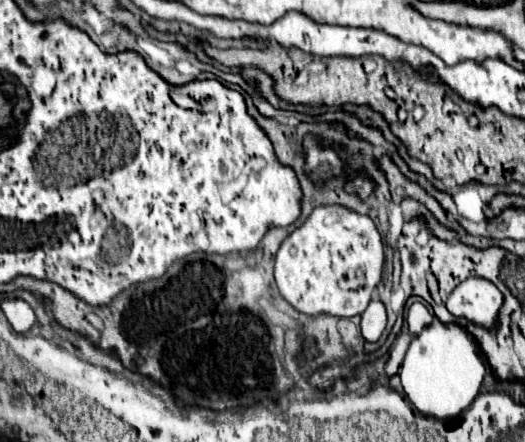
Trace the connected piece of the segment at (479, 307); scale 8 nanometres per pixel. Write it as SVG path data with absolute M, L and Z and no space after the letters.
M473 276L455 288L455 296L449 296L445 306L453 316L463 316L477 326L493 330L499 322L503 294L493 282Z

